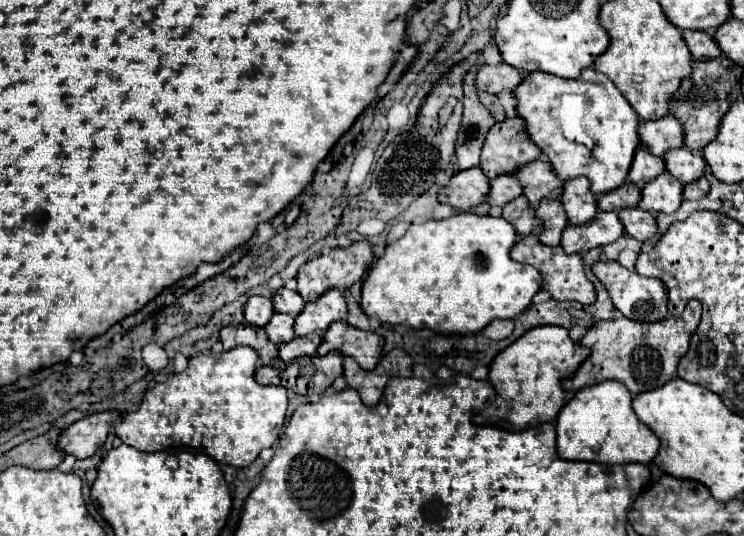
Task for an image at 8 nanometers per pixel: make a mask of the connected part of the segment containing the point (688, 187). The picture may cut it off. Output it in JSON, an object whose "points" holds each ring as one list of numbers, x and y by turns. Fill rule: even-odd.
{"points":[[702,176,690,184,684,184,684,198,686,200,698,200,708,192,708,188,710,188,708,180,706,180,706,176]]}

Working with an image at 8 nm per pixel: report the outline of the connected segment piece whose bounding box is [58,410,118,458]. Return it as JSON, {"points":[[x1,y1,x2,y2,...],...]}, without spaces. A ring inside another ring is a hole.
{"points":[[110,410,110,412,90,414,86,418,74,422,72,426,68,426,62,432,62,436,58,440,58,448,76,458,92,456,104,444,114,416,118,416,118,412]]}

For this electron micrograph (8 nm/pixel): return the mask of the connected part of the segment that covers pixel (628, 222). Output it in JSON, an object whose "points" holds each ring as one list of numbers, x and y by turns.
{"points":[[624,208,618,212,618,218,620,218,626,234,640,242,656,236,656,220,650,212,644,212,640,208]]}

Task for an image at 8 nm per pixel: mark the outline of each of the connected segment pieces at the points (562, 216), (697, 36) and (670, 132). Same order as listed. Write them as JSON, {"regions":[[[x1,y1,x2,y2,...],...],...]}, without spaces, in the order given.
{"regions":[[[550,198,540,200,540,206,536,208,534,216,540,218,542,226,544,226,544,232,538,236,540,242,546,246,558,246,562,230,568,224,566,212,564,212,560,200,550,200]],[[682,30,682,38,690,48,690,54,694,60,700,58,718,58,722,52,714,44,714,38,708,32,692,32,692,30]],[[664,116,660,120,652,122,640,122,638,124,638,138,644,148,648,148,654,156,664,156,670,148,682,148,682,128,674,116]]]}

